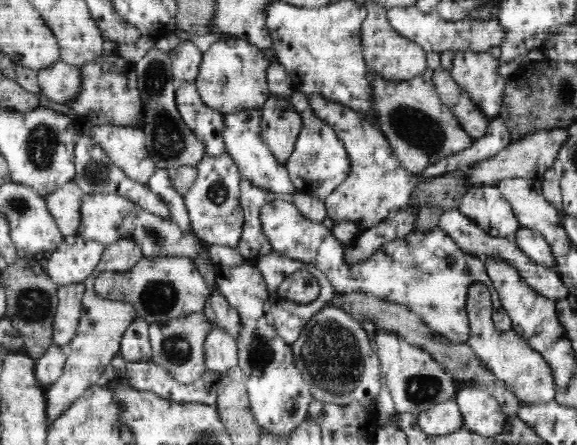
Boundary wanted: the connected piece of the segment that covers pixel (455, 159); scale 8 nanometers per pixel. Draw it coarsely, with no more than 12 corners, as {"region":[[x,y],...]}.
{"region":[[499,115],[484,137],[428,166],[426,180],[492,158],[511,142]]}

